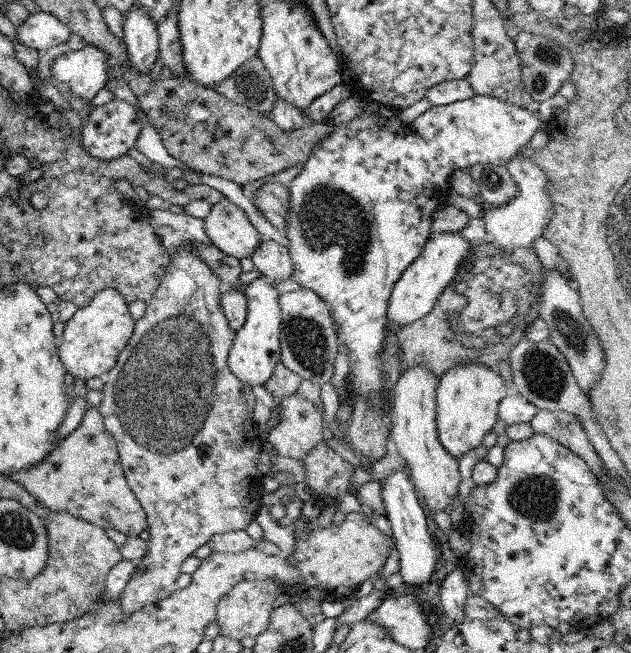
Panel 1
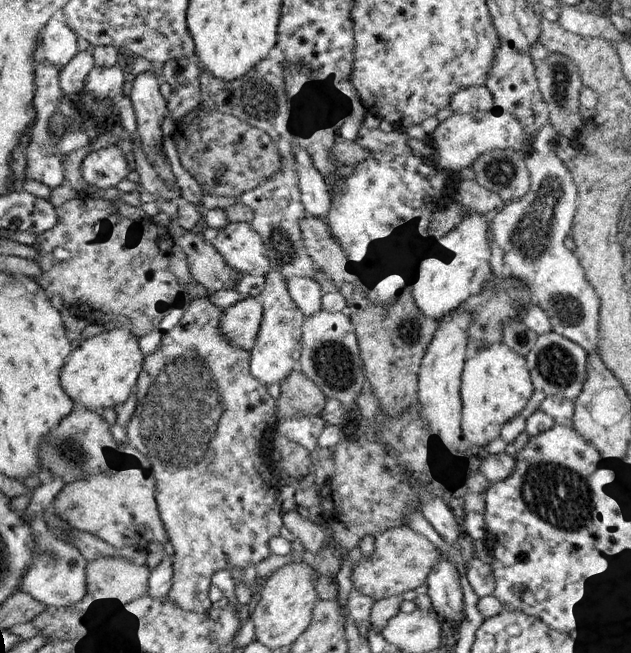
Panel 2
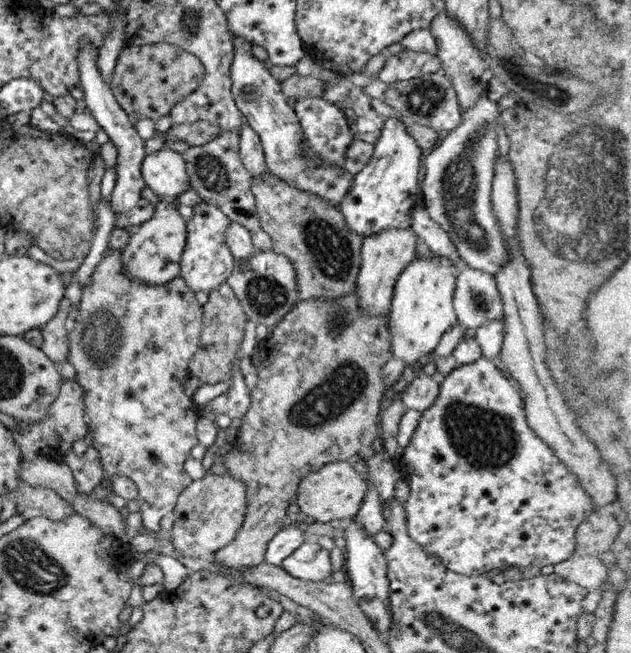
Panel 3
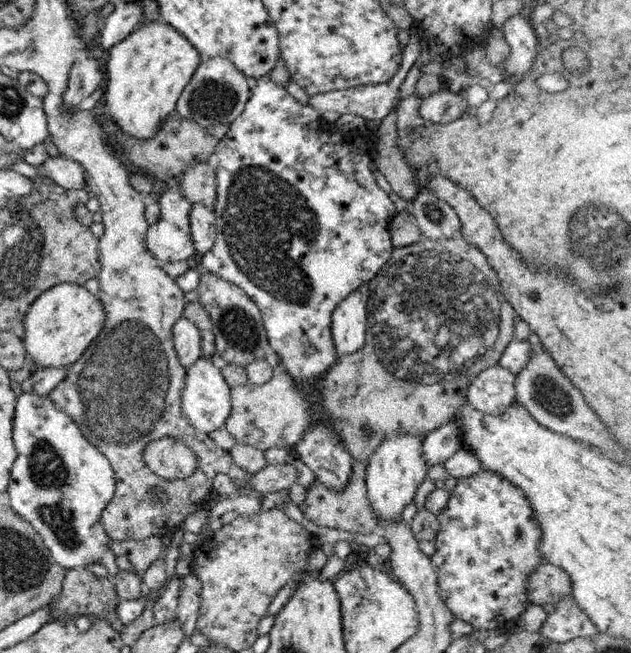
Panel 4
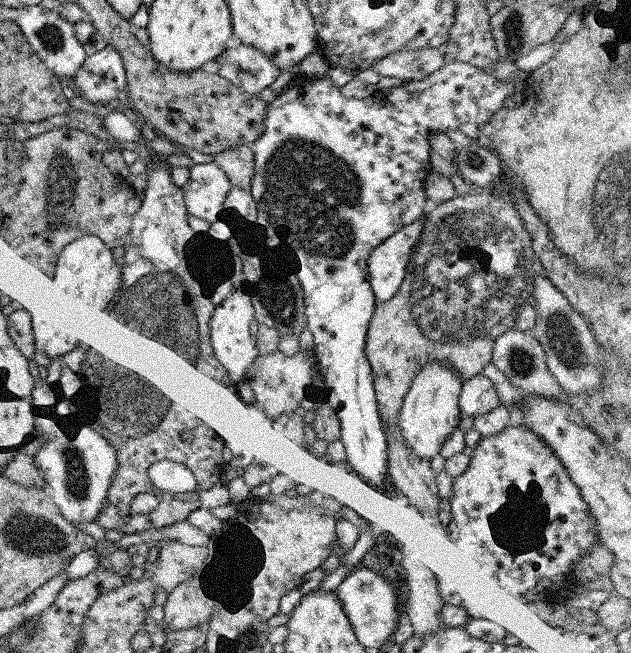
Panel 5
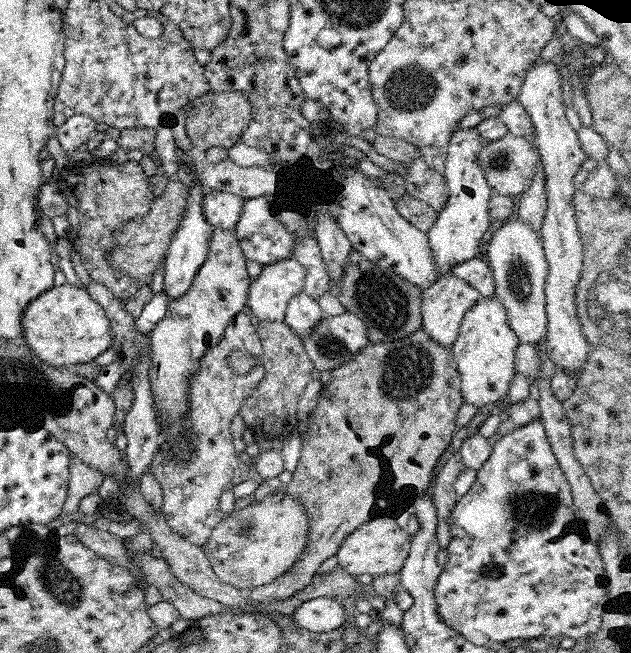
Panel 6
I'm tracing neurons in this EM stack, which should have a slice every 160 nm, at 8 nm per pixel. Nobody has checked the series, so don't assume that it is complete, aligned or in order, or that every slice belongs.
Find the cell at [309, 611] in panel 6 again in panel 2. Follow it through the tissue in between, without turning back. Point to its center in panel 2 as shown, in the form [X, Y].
[414, 634]

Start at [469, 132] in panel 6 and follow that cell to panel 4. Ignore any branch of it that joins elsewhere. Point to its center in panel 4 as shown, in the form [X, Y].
[348, 325]

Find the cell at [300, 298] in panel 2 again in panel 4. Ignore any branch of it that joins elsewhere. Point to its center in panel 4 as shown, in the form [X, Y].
[202, 224]

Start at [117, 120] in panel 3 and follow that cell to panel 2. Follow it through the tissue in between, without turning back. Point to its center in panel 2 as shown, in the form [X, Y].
[149, 108]

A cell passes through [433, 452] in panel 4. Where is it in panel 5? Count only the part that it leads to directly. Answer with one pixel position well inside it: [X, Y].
[477, 396]

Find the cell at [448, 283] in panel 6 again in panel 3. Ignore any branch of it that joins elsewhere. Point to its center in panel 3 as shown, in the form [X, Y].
[383, 256]

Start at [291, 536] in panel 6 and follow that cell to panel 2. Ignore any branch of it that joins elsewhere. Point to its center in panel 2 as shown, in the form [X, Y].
[284, 609]

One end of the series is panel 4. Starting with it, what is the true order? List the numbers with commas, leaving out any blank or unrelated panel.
4, 5, 1, 2, 3, 6

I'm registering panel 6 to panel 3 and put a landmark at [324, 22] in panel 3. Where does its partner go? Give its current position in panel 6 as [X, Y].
[401, 79]

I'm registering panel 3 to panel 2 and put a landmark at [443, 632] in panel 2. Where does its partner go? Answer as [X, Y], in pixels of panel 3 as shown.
[350, 565]

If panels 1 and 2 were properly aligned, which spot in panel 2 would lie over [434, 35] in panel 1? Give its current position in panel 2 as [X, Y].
[437, 39]

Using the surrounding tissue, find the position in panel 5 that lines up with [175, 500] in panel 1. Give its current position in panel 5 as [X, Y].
[132, 486]

